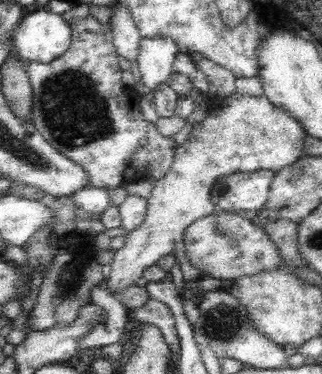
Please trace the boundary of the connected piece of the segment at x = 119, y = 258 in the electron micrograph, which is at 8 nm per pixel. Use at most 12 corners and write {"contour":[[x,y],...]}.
{"contour":[[265,94],[230,95],[155,181],[144,221],[114,251],[107,291],[177,255],[218,212],[214,183],[302,157],[301,123]]}

